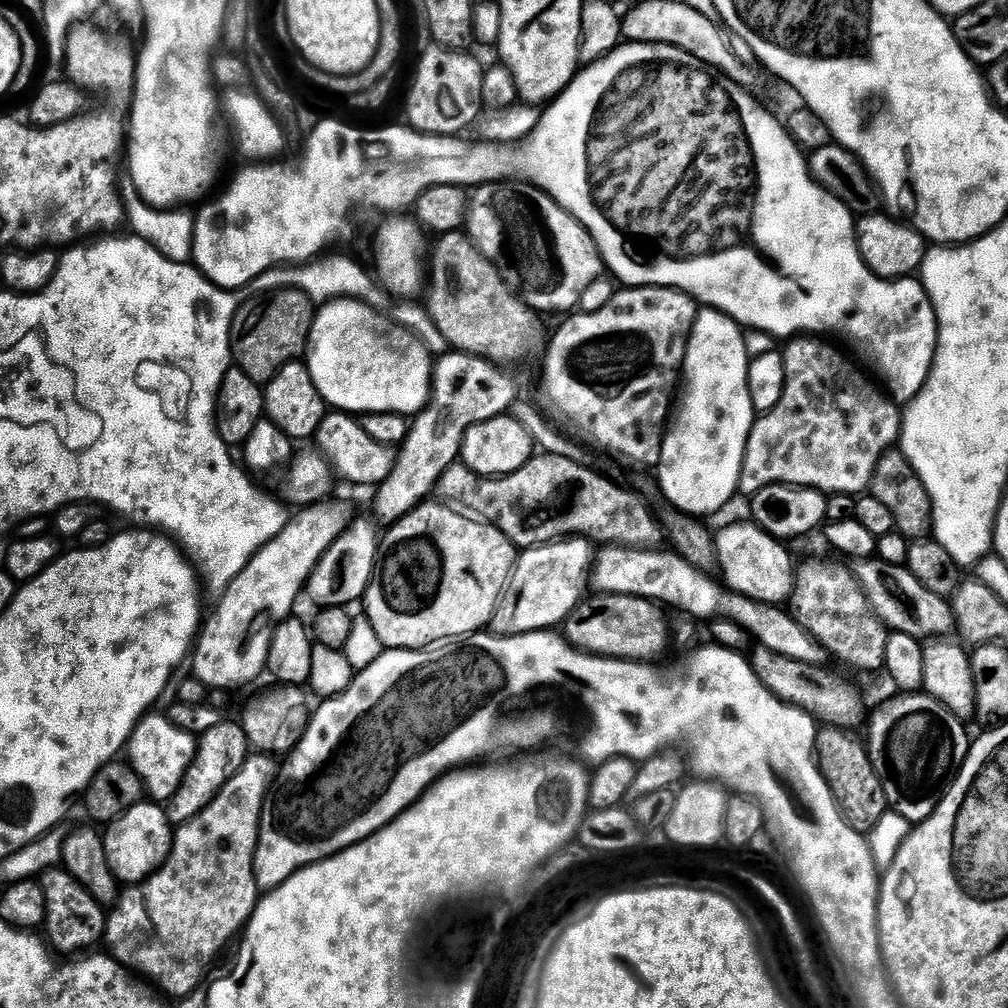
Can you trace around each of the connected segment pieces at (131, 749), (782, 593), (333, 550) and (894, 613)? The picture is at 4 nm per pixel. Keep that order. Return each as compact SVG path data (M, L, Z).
M145 715L144 719L136 725L126 745L126 756L132 769L140 776L144 784L145 793L153 801L171 801L173 794L178 790L186 770L192 765L196 756L197 737L190 732L183 732L168 720L167 715Z
M747 523L728 524L715 533L714 551L719 571L724 571L723 583L731 591L759 600L761 604L783 605L792 594L794 559L775 536L756 527L755 523Z
M357 519L326 550L326 554L316 563L316 568L308 575L306 596L316 603L317 609L343 608L352 603L363 601L364 592L372 580L372 571L376 569L378 551L378 531L375 523Z
M872 558L861 565L858 579L868 595L877 616L891 630L910 634L919 640L944 638L955 629L951 603L933 591L927 590L905 565L886 563Z

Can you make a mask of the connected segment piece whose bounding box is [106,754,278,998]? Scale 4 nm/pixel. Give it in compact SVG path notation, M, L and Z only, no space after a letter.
M268 754L249 755L238 774L222 786L215 798L193 820L187 820L175 829L168 859L147 880L125 887L119 904L107 917L106 944L112 947L110 952L114 959L169 997L183 998L197 991L212 959L232 939L235 941L252 919L258 903L256 844L260 840L260 819L264 816L270 785L278 772L272 760Z

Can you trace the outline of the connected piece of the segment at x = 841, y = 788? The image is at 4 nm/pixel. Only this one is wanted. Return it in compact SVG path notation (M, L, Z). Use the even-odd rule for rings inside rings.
M821 727L816 733L816 763L819 764L820 773L830 786L836 805L849 826L861 834L870 834L885 812L889 811L888 799L868 756L867 747L850 736L853 735L841 729Z

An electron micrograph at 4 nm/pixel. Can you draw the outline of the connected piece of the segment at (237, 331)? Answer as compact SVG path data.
M297 286L289 287L268 292L265 296L256 296L245 304L243 301L236 309L236 317L232 319L232 359L235 367L242 369L255 384L261 386L273 380L282 370L282 366L299 361L308 351L308 339L318 308L303 289Z

